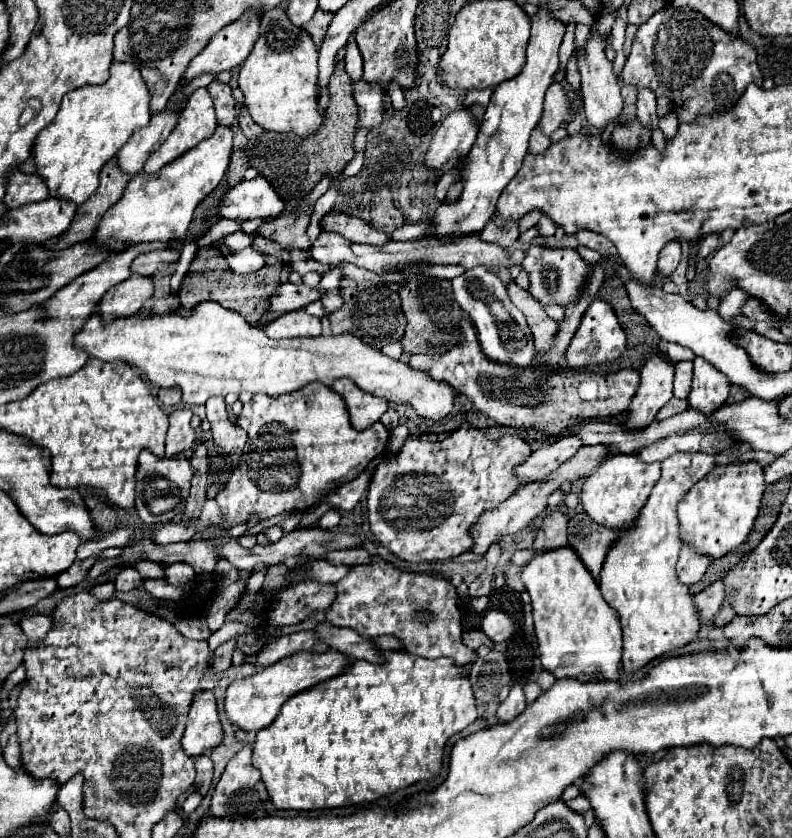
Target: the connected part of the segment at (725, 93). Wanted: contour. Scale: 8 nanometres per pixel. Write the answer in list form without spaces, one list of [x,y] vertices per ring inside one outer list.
[[[669,5],[659,9],[647,23],[639,25],[633,39],[631,53],[623,69],[623,83],[635,89],[647,87],[657,97],[669,97],[669,101],[675,107],[675,115],[679,123],[693,123],[701,115],[715,117],[731,109],[741,99],[749,83],[763,85],[763,75],[757,67],[755,49],[749,43],[745,43],[741,37],[729,37],[721,33],[721,29],[713,27],[711,21],[705,21],[701,13],[693,13],[691,9],[677,9]]]

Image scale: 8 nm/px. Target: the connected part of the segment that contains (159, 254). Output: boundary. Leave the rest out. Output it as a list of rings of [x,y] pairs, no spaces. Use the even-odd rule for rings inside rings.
[[[159,249],[159,251],[141,253],[131,263],[131,271],[137,275],[155,275],[165,271],[177,259],[179,259],[179,253],[175,249]]]

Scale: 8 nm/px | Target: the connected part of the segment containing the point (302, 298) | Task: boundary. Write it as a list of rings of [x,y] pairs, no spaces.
[[[293,283],[281,285],[281,287],[277,289],[277,293],[273,293],[273,297],[271,297],[269,309],[273,311],[273,315],[269,317],[269,321],[271,321],[271,319],[277,319],[277,315],[283,315],[283,313],[287,313],[287,311],[301,309],[301,307],[305,307],[307,303],[317,301],[319,295],[321,295],[319,287],[309,289],[309,287],[301,285],[301,287],[297,289],[297,285],[293,285]]]

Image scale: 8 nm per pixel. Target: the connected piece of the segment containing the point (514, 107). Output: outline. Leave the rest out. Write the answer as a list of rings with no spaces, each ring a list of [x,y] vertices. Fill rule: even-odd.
[[[539,9],[535,17],[531,17],[531,39],[527,47],[527,63],[523,71],[497,85],[491,95],[491,103],[483,115],[483,123],[479,129],[479,137],[465,157],[463,165],[463,193],[459,203],[441,203],[437,209],[433,223],[437,225],[435,237],[457,237],[471,235],[485,227],[485,223],[495,213],[497,199],[507,183],[517,175],[527,155],[531,131],[537,127],[537,121],[543,113],[543,97],[547,87],[553,81],[553,75],[559,67],[559,45],[565,33],[565,25],[555,19],[547,9]],[[469,159],[469,161],[467,161]]]

